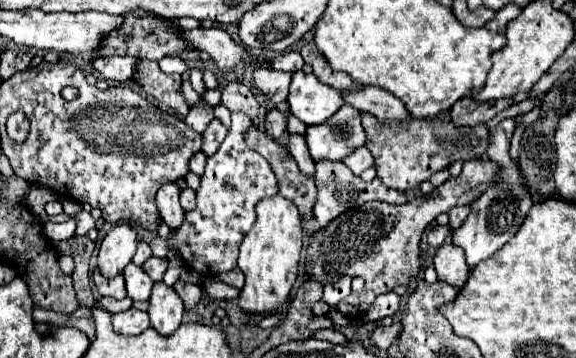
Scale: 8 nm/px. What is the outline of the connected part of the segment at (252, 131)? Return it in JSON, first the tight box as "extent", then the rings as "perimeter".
{"extent":[244,126,318,220],"perimeter":[[[250,126],[244,134],[248,148],[256,150],[260,156],[268,160],[272,170],[278,176],[280,196],[292,200],[302,214],[302,220],[312,220],[312,208],[316,204],[318,188],[312,176],[304,176],[298,164],[292,160],[292,154],[280,146],[278,142],[270,140],[258,126]]]}

